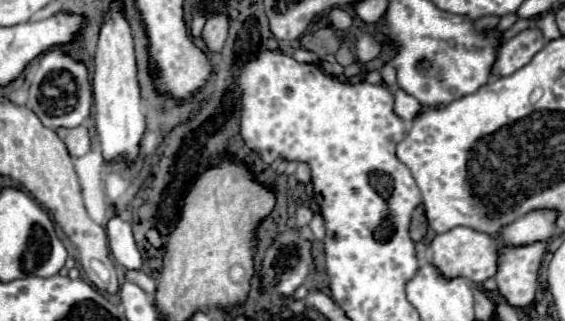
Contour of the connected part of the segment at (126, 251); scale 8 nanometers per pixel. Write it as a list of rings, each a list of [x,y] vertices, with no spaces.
[[[114,216],[106,224],[106,232],[108,232],[108,240],[110,240],[110,250],[116,258],[116,262],[126,270],[138,270],[142,266],[142,256],[136,248],[134,236],[132,236],[132,226],[124,218]]]

